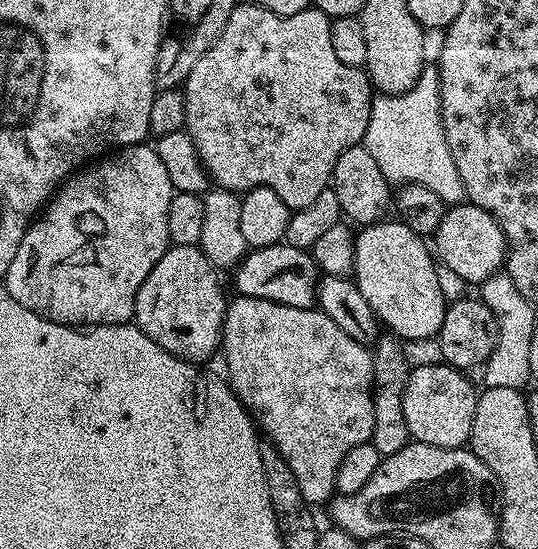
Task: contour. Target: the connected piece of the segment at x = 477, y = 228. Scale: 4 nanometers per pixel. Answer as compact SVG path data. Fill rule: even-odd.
M470 204L452 205L435 232L433 241L439 245L438 261L453 268L453 272L457 272L457 276L461 276L461 280L468 284L488 282L494 274L500 273L509 253L507 238L499 221L480 206Z

